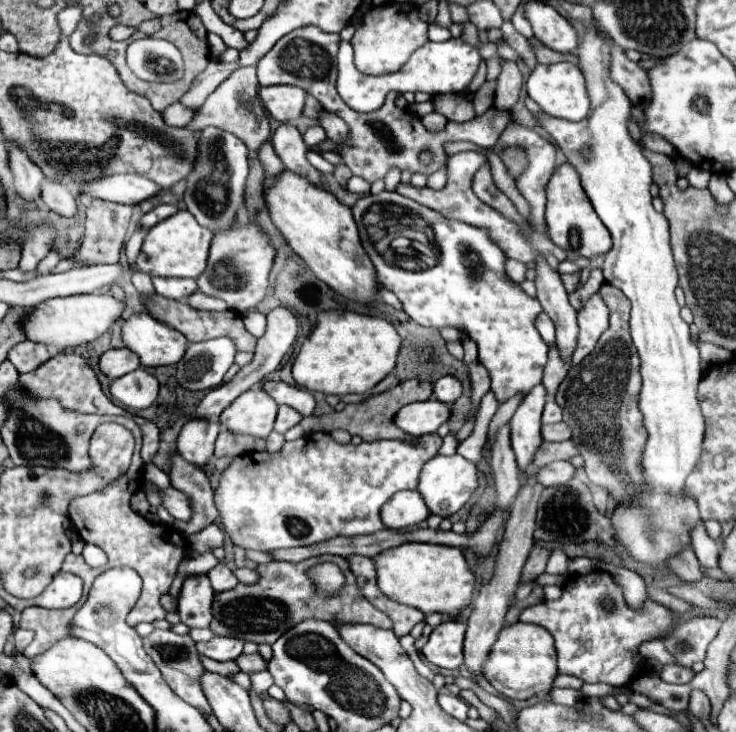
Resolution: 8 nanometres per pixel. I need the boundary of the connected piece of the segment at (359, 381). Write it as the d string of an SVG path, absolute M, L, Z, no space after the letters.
M328 310L318 314L312 334L306 338L294 360L292 376L310 392L336 396L364 394L392 372L400 342L396 328L384 318L350 310Z

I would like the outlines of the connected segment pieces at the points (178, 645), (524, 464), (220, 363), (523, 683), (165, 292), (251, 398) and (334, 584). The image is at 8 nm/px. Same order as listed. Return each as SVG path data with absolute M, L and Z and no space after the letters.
M154 630L150 636L142 638L144 650L146 654L150 654L150 658L154 660L156 668L162 672L164 680L170 684L170 688L188 704L192 704L194 708L198 708L200 712L210 712L208 700L198 684L200 674L204 672L204 666L198 658L198 650L196 650L196 642L190 636L178 636L172 630Z
M542 384L534 386L534 390L530 390L522 404L518 406L518 410L514 412L512 420L510 420L510 428L512 428L512 450L516 454L518 466L524 472L530 464L532 458L538 450L538 446L542 444L542 436L540 436L540 416L546 404L546 388Z
M226 336L190 344L178 362L176 380L188 390L212 390L224 382L222 378L234 364L234 356L234 340Z
M516 622L504 626L498 634L498 640L492 644L488 652L488 660L482 666L482 674L502 696L510 700L528 700L524 696L548 694L554 678L558 676L552 636L536 624Z
M154 276L152 278L154 290L162 296L168 298L176 298L176 300L184 300L186 296L190 296L192 292L196 292L196 282L194 280L182 280L182 278L160 278Z
M250 388L242 392L220 416L220 424L226 430L238 434L250 434L254 438L266 438L274 426L278 404L262 388Z
M318 564L310 570L310 576L312 580L316 580L316 586L328 594L340 590L344 584L344 574L334 564Z

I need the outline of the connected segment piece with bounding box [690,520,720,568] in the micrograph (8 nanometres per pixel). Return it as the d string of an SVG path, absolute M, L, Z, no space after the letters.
M702 520L694 528L694 534L690 534L690 536L692 536L692 550L698 556L698 560L702 562L702 566L716 568L718 566L716 560L718 560L718 554L720 554L720 544L706 534L706 528L704 528Z

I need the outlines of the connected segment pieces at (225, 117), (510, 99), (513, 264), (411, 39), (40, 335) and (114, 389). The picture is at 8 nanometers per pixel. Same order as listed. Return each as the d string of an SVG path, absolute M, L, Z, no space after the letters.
M246 66L246 68L232 72L230 78L226 82L222 82L206 98L204 106L196 112L194 122L188 122L186 128L190 132L200 132L202 128L206 128L206 124L232 132L234 136L238 136L246 144L246 148L250 152L258 152L262 142L266 142L270 138L270 124L264 114L264 106L260 104L260 98L258 98L258 78L256 78L254 66Z
M511 61L502 63L502 72L497 78L494 105L501 111L509 111L519 99L524 81L518 66Z
M506 260L506 276L512 280L512 282L522 282L524 276L526 276L526 264L520 264L516 260Z
M382 4L374 6L364 18L364 26L354 34L354 60L364 74L388 74L396 72L406 64L410 54L428 40L428 24L418 18L418 8L414 4Z
M78 294L68 298L50 298L38 304L26 318L26 338L44 342L52 350L66 350L102 336L124 312L126 304L118 302L112 294Z
M138 368L112 382L110 394L128 410L142 410L152 406L158 396L158 380L144 368Z

